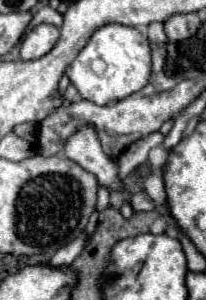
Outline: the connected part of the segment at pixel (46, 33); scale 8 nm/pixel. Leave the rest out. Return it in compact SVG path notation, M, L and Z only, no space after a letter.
M42 23L42 25L34 27L28 35L24 35L22 47L20 47L20 57L22 59L40 59L56 45L58 39L60 39L60 29L54 25Z

